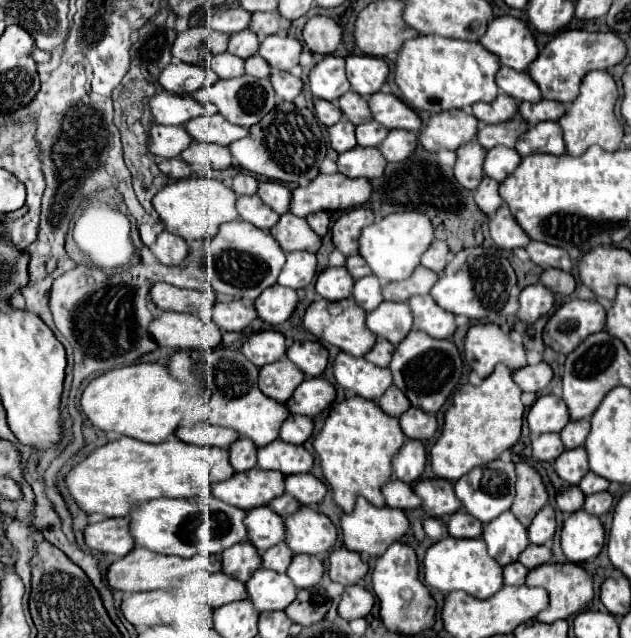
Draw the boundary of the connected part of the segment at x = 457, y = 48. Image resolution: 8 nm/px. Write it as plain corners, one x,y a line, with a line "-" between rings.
427,34
403,44
397,58
395,82
403,94
403,100
411,108
445,112
453,108
471,108
475,102
493,102
499,94
499,88
495,84
499,66
499,58
487,52
479,42

